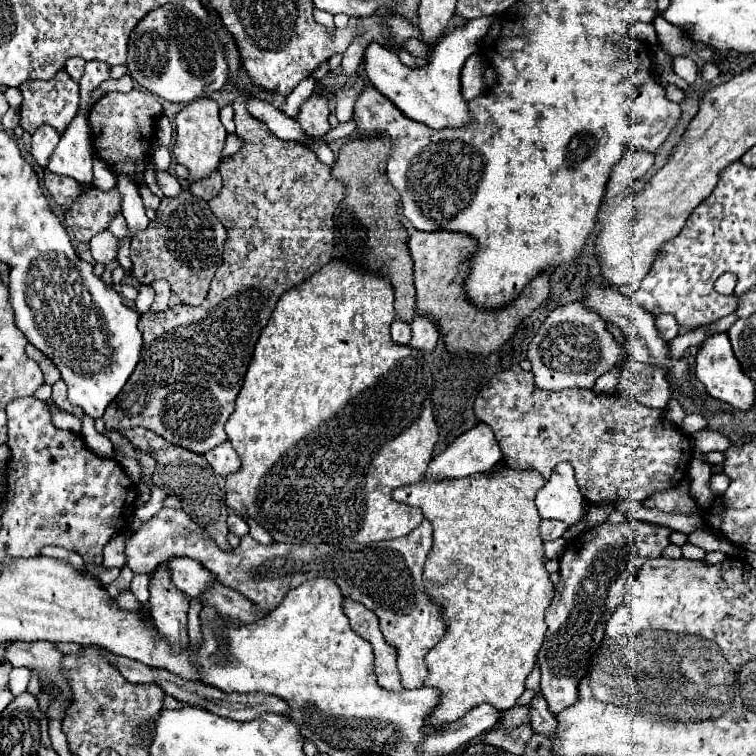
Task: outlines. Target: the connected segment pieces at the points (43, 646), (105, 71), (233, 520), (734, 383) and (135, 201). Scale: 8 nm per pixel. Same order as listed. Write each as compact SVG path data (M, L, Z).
M9 642L5 646L5 660L13 666L25 666L39 672L39 678L47 674L47 678L57 684L67 698L71 698L69 686L59 672L61 666L61 652L55 650L55 644L49 642Z
M89 60L85 64L85 74L81 78L81 102L79 102L79 112L77 114L85 114L85 110L89 108L89 102L91 102L91 94L93 90L109 78L109 64L105 62L99 62L99 60Z
M229 514L227 516L227 526L229 526L229 532L233 532L237 536L245 536L249 532L249 524L237 514Z
M727 332L713 334L699 346L699 352L695 356L695 374L703 382L703 386L707 388L709 396L719 398L719 400L723 400L735 408L741 408L741 410L755 408L755 404L753 404L755 384L741 372L741 366L739 366L737 358L733 356Z
M117 176L117 190L121 194L122 213L129 228L129 238L135 238L149 226L149 218L141 204L141 196L129 176Z

